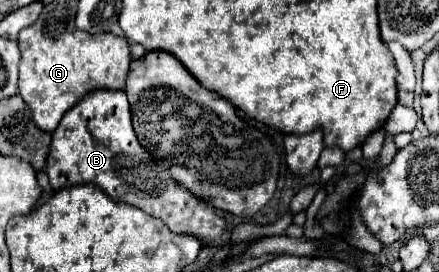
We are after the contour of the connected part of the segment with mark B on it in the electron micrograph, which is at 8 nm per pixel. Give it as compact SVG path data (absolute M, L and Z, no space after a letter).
M92 90L72 106L52 134L46 172L54 190L78 184L94 184L116 202L132 204L160 218L172 232L194 234L200 240L218 238L226 222L204 200L178 186L162 166L140 146L130 120L130 104L124 90Z

